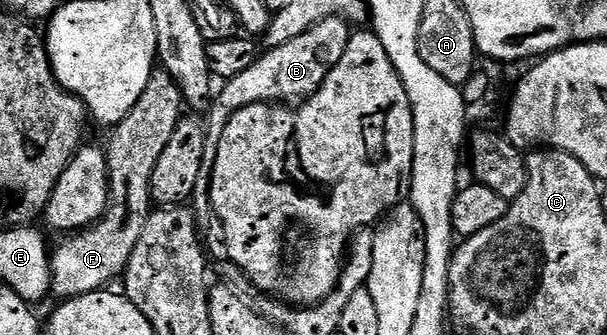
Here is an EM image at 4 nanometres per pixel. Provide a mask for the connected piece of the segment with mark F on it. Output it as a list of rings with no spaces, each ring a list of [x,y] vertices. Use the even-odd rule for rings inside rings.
[[[155,70],[151,81],[145,87],[137,104],[129,110],[123,121],[113,128],[110,133],[111,145],[106,145],[105,151],[108,164],[108,206],[104,216],[90,227],[68,235],[59,245],[54,245],[50,253],[51,264],[51,292],[59,295],[60,301],[72,300],[75,296],[84,296],[90,292],[106,289],[110,280],[115,280],[127,271],[127,263],[133,254],[133,246],[141,238],[141,230],[145,230],[145,222],[153,211],[151,198],[151,179],[153,166],[157,166],[157,158],[169,146],[169,138],[173,138],[173,130],[177,130],[180,120],[185,115],[185,103],[182,92],[175,84],[173,77],[164,70]]]

